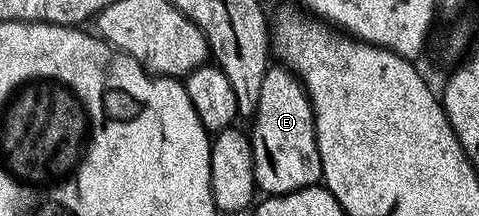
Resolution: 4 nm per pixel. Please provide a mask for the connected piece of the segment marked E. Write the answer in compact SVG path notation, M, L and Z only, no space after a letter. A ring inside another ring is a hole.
M271 66L263 74L263 90L259 90L259 106L251 124L255 182L262 193L285 196L300 188L312 188L322 179L313 107L294 72L284 66Z

